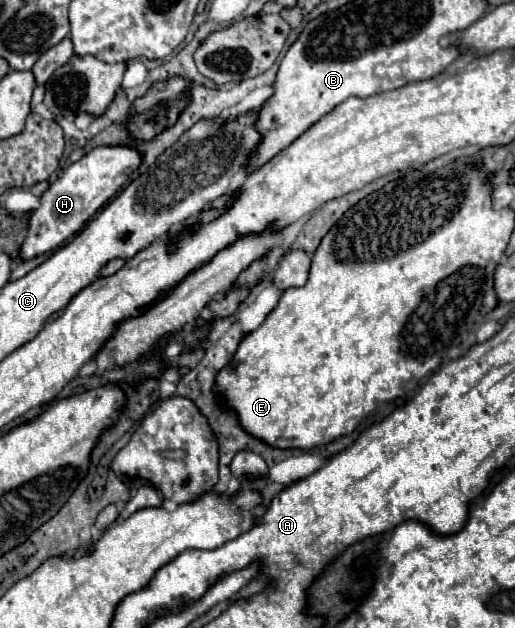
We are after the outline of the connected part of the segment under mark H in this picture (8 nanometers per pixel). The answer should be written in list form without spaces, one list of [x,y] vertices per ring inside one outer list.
[[[95,147],[83,159],[69,165],[63,175],[41,195],[39,209],[29,215],[19,255],[23,261],[49,253],[77,235],[85,223],[119,191],[127,177],[141,165],[141,155],[131,147]]]

